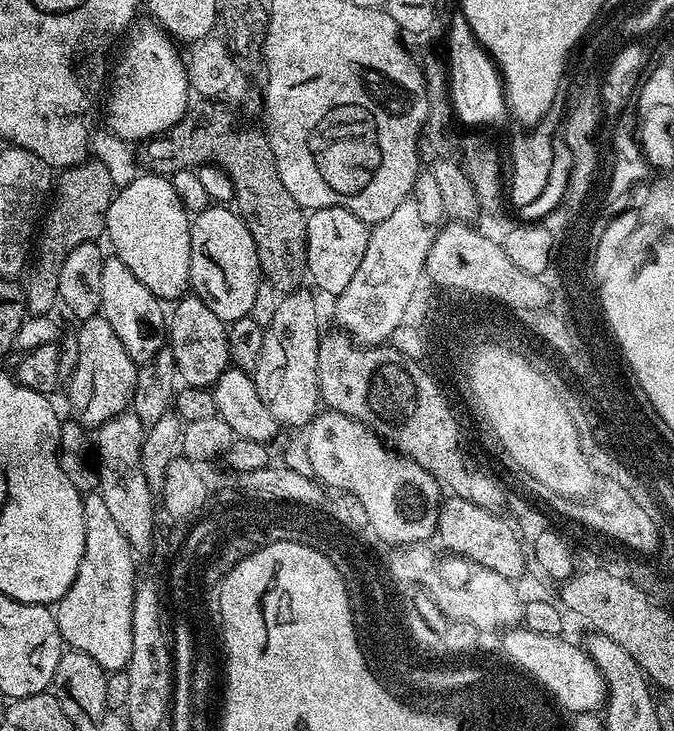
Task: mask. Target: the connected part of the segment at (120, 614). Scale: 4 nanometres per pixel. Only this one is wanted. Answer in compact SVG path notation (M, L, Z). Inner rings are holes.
M99 491L87 493L83 497L80 505L80 519L86 522L86 546L83 548L82 562L78 566L78 574L70 590L66 590L64 597L55 605L58 630L69 649L82 654L90 654L90 658L94 658L94 662L98 662L98 666L102 666L107 673L118 672L127 669L130 662L130 650L134 646L132 607L138 579L135 560L137 557L134 555L134 549L130 546L122 526L114 522L114 517L110 515L106 502L102 502Z

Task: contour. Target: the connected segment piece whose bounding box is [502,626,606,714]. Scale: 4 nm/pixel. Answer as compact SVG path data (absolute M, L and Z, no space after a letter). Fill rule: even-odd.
M517 626L507 629L503 633L504 652L508 655L508 660L512 664L517 664L519 671L525 677L531 678L555 703L560 703L562 707L568 711L568 714L577 712L595 712L599 713L606 704L606 685L602 674L598 670L598 666L591 660L587 651L583 647L580 648L570 641L564 640L563 635L547 636L546 634L534 634L534 630L523 626Z

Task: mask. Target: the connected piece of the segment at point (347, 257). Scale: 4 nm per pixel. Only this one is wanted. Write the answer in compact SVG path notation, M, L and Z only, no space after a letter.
M338 206L313 208L306 219L307 275L322 291L329 292L329 297L340 296L342 290L350 286L350 278L354 278L358 265L362 263L362 254L366 254L369 225L362 218L350 214L350 210Z

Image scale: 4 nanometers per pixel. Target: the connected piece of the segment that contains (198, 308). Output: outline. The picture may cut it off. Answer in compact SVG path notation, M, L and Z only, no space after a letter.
M195 294L185 295L183 298L175 301L173 310L171 309L170 315L166 320L166 344L167 347L171 348L172 353L174 354L174 362L176 363L176 375L185 385L190 387L200 387L211 389L212 385L218 382L218 378L222 378L222 374L230 366L230 350L228 349L228 330L225 324L225 321L218 318L218 314L214 314L214 310L210 310L210 306L206 306L206 302L202 302L200 297Z

